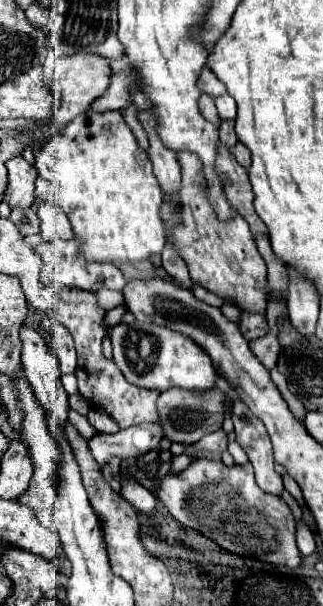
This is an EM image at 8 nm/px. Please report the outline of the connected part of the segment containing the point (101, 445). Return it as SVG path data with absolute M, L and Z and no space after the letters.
M141 424L119 430L117 434L103 434L89 440L91 454L99 464L105 464L109 458L117 456L121 460L143 456L155 448L163 438L163 428L159 424Z

